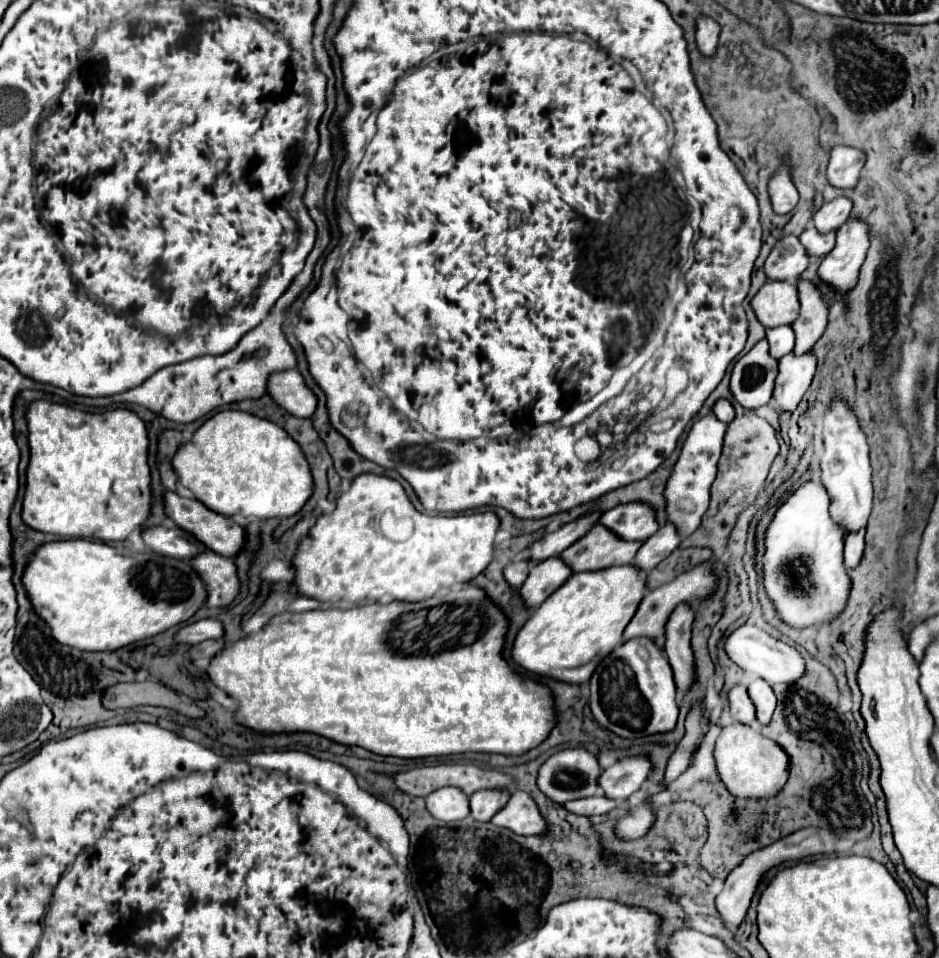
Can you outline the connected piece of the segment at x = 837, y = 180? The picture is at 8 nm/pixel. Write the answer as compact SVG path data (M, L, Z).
M838 145L830 151L826 175L830 185L838 189L854 189L864 167L864 155L858 149Z

